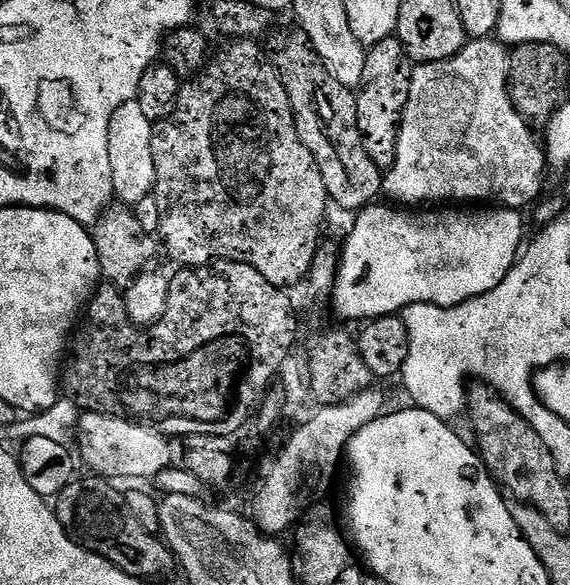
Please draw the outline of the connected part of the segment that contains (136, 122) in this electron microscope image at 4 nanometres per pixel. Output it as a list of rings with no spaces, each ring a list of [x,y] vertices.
[[[137,99],[124,102],[110,116],[108,126],[108,162],[112,162],[112,186],[114,200],[133,206],[151,196],[156,183],[156,162],[152,162],[152,138],[154,124],[140,110]]]

